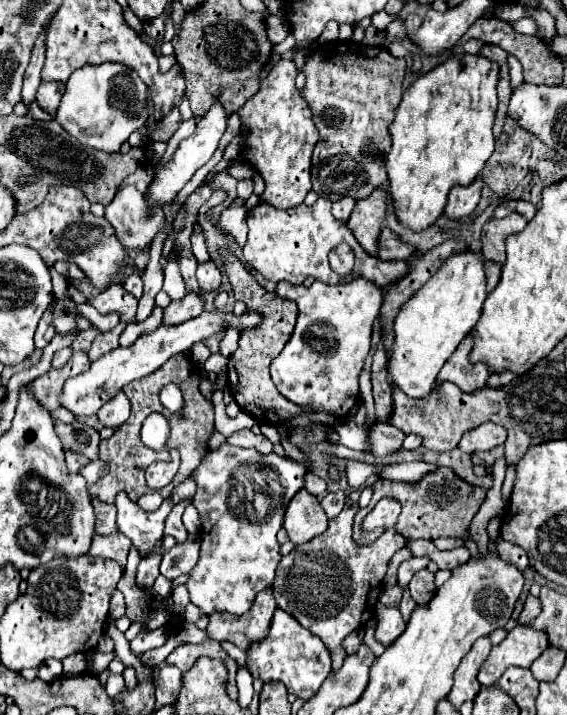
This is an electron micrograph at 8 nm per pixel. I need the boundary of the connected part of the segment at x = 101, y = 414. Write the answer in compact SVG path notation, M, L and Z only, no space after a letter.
M116 392L114 398L110 398L104 408L98 410L98 418L104 426L110 428L118 428L120 424L124 424L130 416L130 400L124 396L124 392Z

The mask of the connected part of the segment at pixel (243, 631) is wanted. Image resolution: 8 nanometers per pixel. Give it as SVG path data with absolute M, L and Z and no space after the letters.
M266 588L258 592L252 608L242 616L230 612L210 614L210 624L206 632L212 640L228 640L240 650L246 650L254 640L260 640L268 634L274 610L276 602L272 588Z

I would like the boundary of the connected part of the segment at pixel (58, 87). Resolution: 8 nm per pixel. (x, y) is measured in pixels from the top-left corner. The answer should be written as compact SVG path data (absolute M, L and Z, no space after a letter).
M42 82L40 88L38 88L38 94L36 94L38 106L42 110L54 114L58 110L58 104L60 104L60 98L64 94L64 88L66 88L64 82Z

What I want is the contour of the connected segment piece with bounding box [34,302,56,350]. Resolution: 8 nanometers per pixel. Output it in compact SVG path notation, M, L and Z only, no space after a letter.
M54 302L46 308L46 312L44 312L44 316L42 316L40 324L38 324L36 336L34 336L34 340L36 340L36 348L40 348L40 350L42 350L42 348L54 338L54 334L56 334L52 320L54 320Z

